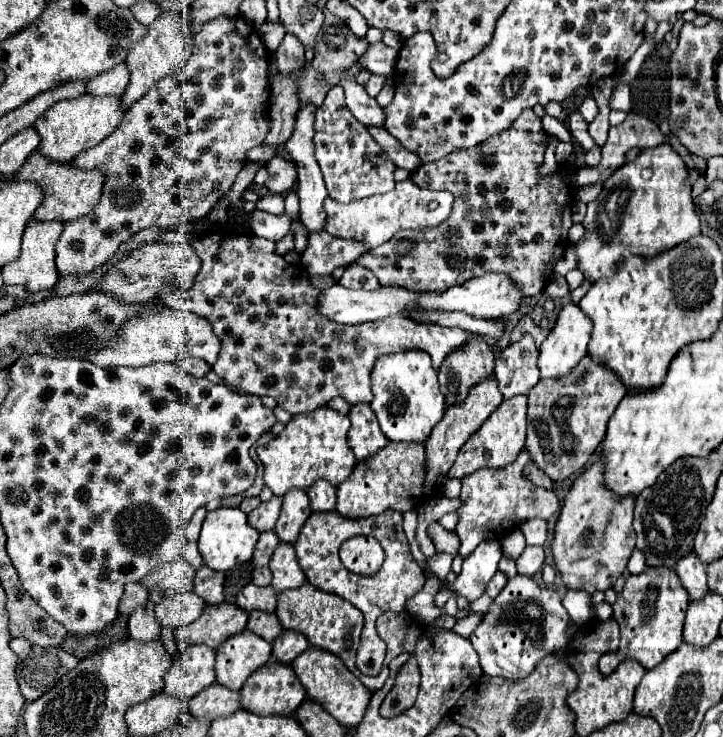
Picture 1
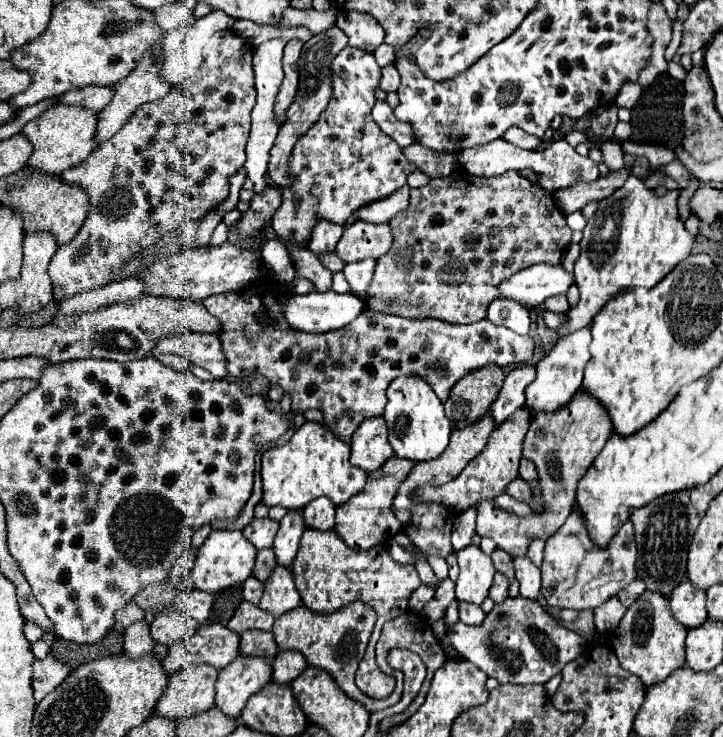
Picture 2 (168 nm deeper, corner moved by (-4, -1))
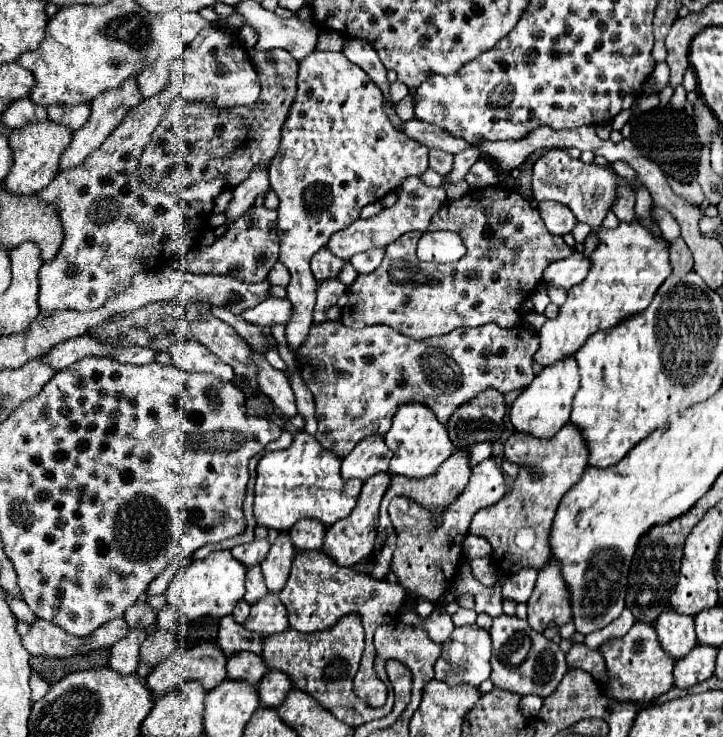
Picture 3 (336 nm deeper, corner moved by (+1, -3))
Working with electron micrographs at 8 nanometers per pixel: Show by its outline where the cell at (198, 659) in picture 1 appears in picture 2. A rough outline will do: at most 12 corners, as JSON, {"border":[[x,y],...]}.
{"border":[[218,671],[170,675],[154,713],[180,721],[214,705]]}

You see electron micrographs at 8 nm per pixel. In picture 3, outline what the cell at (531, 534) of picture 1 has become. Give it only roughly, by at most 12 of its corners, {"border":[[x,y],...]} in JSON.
{"border":[[525,567],[507,579],[503,597],[527,601],[537,571]]}

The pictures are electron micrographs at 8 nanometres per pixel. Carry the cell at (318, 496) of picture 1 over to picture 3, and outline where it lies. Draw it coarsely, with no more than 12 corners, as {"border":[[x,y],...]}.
{"border":[[301,519],[289,533],[297,549],[321,549],[325,527]]}

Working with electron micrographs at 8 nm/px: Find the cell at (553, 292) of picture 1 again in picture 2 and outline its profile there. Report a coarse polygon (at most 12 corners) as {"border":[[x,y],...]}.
{"border":[[556,295],[540,305],[540,309],[550,309],[564,313],[570,305],[566,295]]}

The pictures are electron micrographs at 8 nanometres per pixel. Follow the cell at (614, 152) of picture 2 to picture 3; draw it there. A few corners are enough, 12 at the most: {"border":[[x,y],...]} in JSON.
{"border":[[621,187],[613,203],[619,221],[635,219],[635,195]]}

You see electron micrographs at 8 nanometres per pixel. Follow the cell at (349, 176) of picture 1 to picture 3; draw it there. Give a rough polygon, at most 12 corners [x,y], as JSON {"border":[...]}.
{"border":[[341,53],[299,63],[269,163],[279,261],[313,323],[311,255],[429,149]]}

